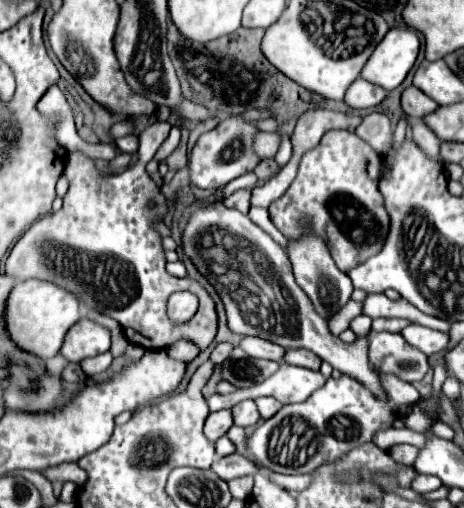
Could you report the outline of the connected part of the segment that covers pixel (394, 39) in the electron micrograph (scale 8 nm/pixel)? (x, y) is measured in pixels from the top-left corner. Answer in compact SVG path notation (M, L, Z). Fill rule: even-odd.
M390 28L360 76L384 90L394 90L414 66L418 48L420 40L412 28Z

